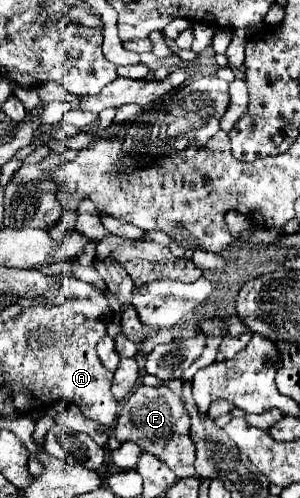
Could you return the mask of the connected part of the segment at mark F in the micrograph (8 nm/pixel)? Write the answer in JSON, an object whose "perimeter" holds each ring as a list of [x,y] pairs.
{"perimeter":[[[167,385],[161,387],[137,387],[121,405],[119,419],[115,425],[115,437],[119,441],[133,441],[141,451],[153,453],[159,461],[167,463],[177,477],[195,475],[195,443],[191,441],[189,413],[181,397],[177,397]]]}

